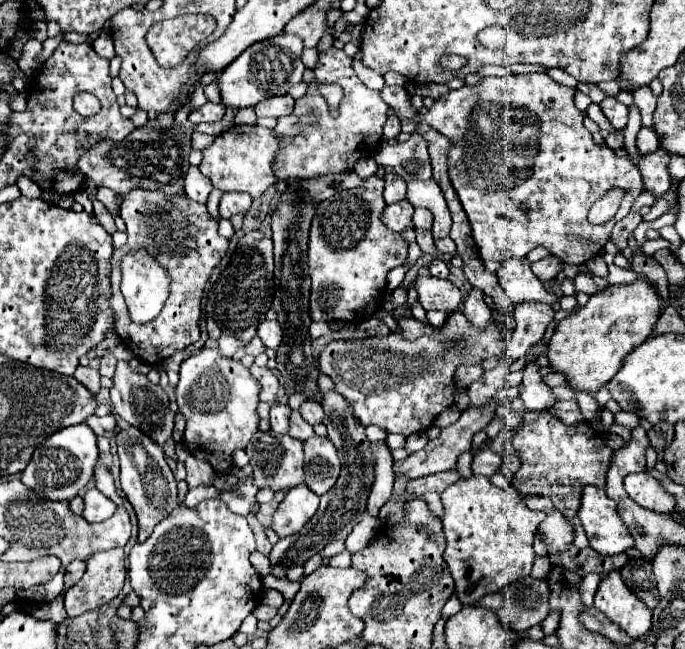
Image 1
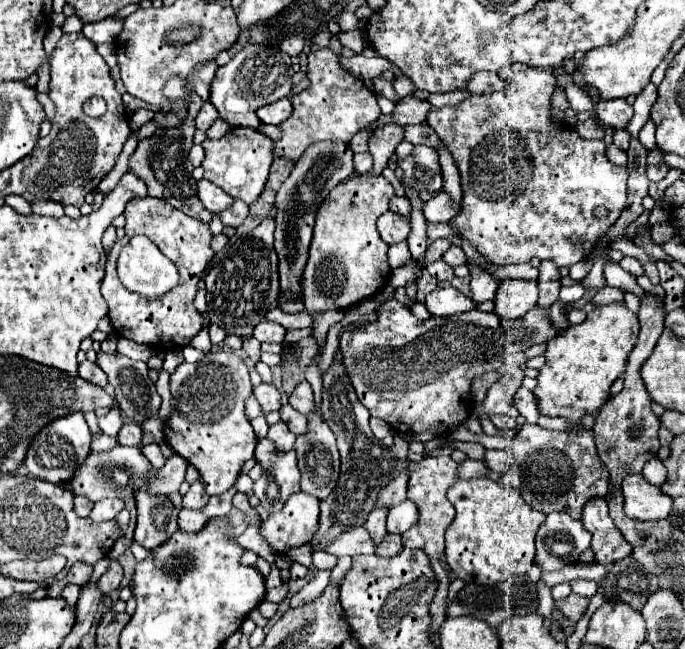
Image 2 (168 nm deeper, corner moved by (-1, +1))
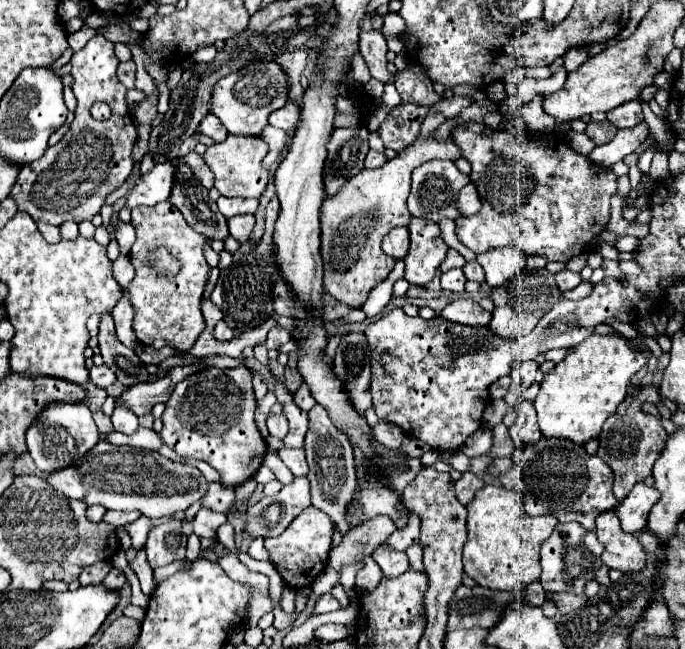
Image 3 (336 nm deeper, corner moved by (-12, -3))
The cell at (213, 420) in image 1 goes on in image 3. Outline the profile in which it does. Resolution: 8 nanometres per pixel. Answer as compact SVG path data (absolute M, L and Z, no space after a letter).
M208 367L176 385L174 393L166 401L160 437L180 457L212 465L220 473L222 485L236 487L258 471L266 453L266 443L254 423L254 409L256 399L248 367Z

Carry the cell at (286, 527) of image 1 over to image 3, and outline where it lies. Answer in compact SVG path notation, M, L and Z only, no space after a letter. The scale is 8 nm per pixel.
M308 507L296 517L296 521L292 521L292 525L280 537L264 539L264 547L270 555L270 561L288 587L310 587L312 581L326 569L328 553L332 547L332 533L334 527L330 517L316 507Z

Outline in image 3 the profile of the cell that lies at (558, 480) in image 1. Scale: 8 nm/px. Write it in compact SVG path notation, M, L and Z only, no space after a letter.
M542 437L536 445L524 447L520 461L500 481L524 497L530 515L554 515L560 523L576 521L590 531L596 527L600 513L612 511L618 505L612 493L612 469L598 455L588 455L584 447L572 445L570 441Z

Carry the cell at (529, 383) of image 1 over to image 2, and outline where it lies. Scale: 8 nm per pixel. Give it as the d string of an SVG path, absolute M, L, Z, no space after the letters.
M519 387L517 395L515 395L515 407L527 419L527 423L537 423L541 413L537 409L537 397L535 397L533 391L529 391L525 387Z

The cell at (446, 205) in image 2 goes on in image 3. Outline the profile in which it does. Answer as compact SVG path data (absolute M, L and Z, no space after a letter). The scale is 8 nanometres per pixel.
M472 183L466 185L466 187L460 191L460 197L458 197L458 209L462 211L462 215L468 217L468 215L478 213L480 207L482 207L482 201L480 201L480 197L478 197L476 187L474 187Z

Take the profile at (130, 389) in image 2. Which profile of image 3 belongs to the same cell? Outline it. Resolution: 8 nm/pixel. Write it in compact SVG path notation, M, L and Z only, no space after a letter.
M102 313L100 319L100 333L98 333L98 349L104 357L104 363L116 373L118 381L132 387L136 383L144 383L148 379L148 371L138 355L124 347L114 331L112 313Z

